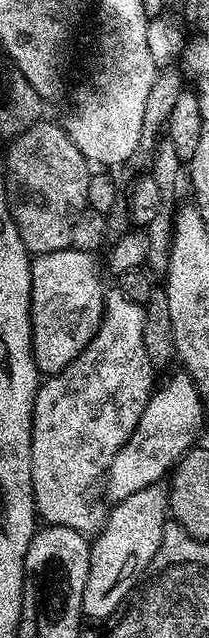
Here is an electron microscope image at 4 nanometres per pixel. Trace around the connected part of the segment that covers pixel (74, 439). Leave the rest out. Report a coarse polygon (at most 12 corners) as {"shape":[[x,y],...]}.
{"shape":[[114,287],[34,396],[34,507],[97,534],[90,492],[155,388],[146,310]]}

